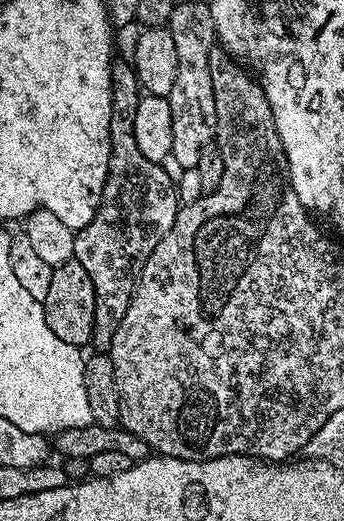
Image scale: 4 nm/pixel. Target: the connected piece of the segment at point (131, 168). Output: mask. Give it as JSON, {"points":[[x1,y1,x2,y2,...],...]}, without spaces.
{"points":[[113,62,111,69,111,119,110,119,110,161,107,162,106,185,103,186,102,197,90,225,75,232,72,241,72,253,80,262,82,269,90,273,90,281,94,281,96,296,96,312,94,313,94,333,91,346,97,352,108,353,112,350,114,333,126,313,132,300,132,292,136,289,136,281,140,277,140,270,150,257,158,241,174,225,180,208,177,184,173,176,168,176,166,167,154,161,147,160,138,150,138,143,134,140,133,125,138,111,138,101,142,98,142,85,137,81,136,71,131,62]]}

